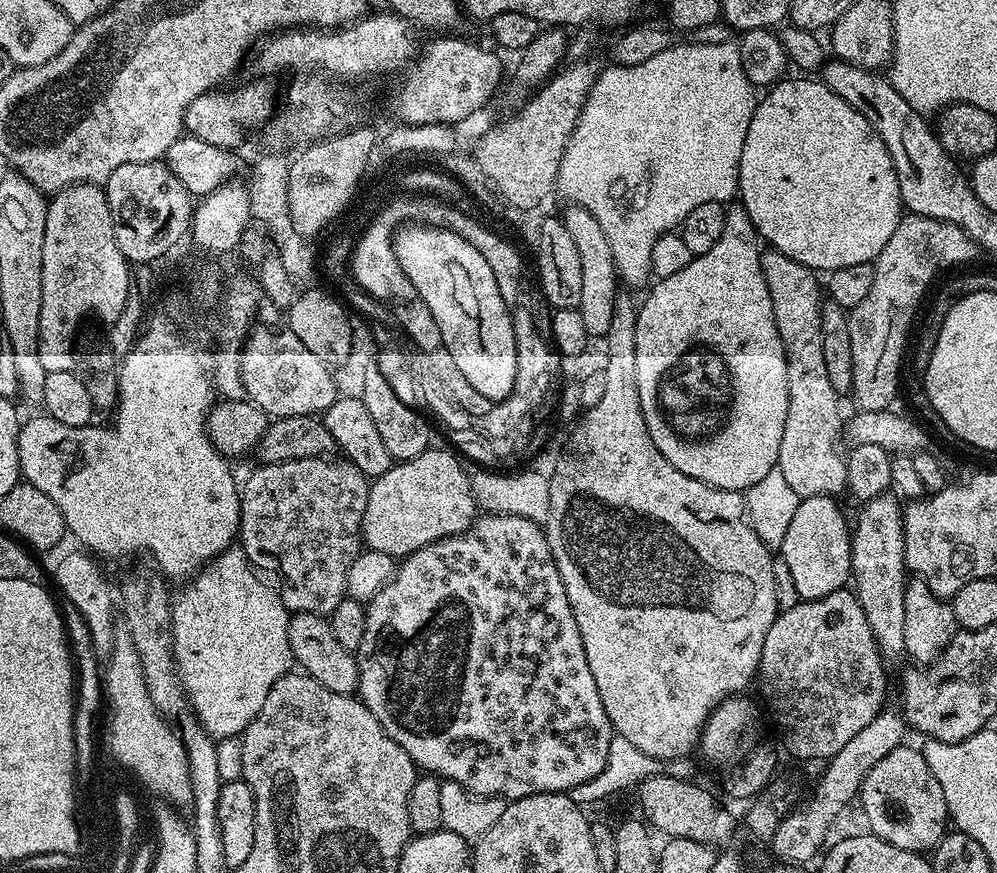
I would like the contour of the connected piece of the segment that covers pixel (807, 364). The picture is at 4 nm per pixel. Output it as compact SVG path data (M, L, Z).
M768 250L760 257L762 278L766 278L766 290L770 290L770 302L774 306L774 322L782 338L782 346L788 361L788 405L786 426L782 426L782 446L778 446L776 467L782 470L786 482L794 494L805 496L839 497L848 487L846 476L846 452L840 449L842 420L840 424L841 397L830 386L826 374L826 358L822 355L822 284L817 273L794 262L786 254Z

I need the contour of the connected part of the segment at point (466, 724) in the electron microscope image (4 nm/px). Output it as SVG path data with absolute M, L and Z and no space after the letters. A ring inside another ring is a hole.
M477 515L471 527L459 536L444 537L438 543L403 557L391 583L367 601L364 613L366 634L354 653L359 672L358 699L374 718L378 718L382 730L386 730L386 734L410 754L417 769L458 782L458 786L476 796L498 796L511 802L543 792L571 793L579 784L590 782L606 766L614 735L612 723L606 714L606 706L602 706L598 686L594 686L594 674L590 674L590 662L586 662L582 634L578 622L574 622L566 598L566 586L562 586L545 529L537 521L521 516Z

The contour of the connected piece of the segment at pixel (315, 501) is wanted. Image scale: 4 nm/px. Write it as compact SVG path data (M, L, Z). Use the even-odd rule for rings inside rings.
M302 458L294 462L282 462L281 464L260 464L257 472L248 476L248 481L243 481L240 488L240 531L238 533L239 547L244 549L244 556L253 569L272 589L282 598L285 608L289 613L309 612L318 614L325 618L331 617L334 606L346 599L346 574L350 574L350 566L354 566L354 560L360 556L362 551L362 533L364 530L364 515L366 514L366 502L368 501L368 490L370 487L369 477L363 476L355 466L349 464L343 458Z

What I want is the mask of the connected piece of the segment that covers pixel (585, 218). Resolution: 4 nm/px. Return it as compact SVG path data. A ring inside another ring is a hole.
M568 204L565 209L562 219L572 241L578 245L578 259L582 265L582 302L579 306L582 323L585 324L589 337L604 338L610 330L610 318L614 318L614 298L618 291L614 250L610 250L610 242L606 242L606 233L602 226L598 226L598 218L594 218L590 210L577 204Z

